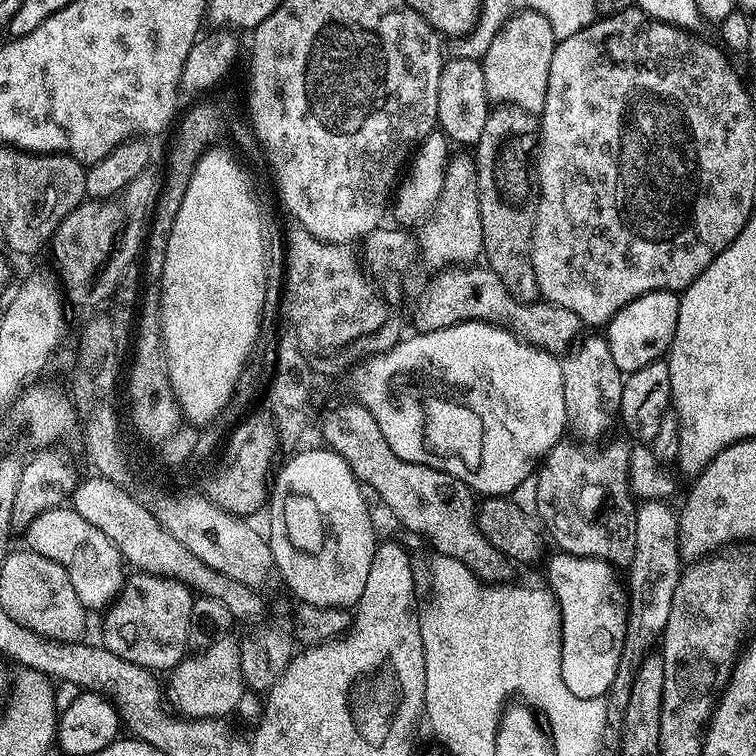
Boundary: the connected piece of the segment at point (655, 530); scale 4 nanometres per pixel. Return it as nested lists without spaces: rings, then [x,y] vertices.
[[[663,499],[643,501],[636,510],[634,526],[634,558],[626,566],[626,589],[628,595],[628,621],[626,622],[625,642],[622,644],[621,657],[618,659],[617,673],[606,699],[611,711],[622,714],[626,702],[630,702],[630,686],[634,686],[634,674],[638,666],[657,647],[663,637],[666,618],[670,618],[670,602],[674,602],[674,586],[678,586],[682,561],[678,546],[677,513],[672,512],[671,503]]]

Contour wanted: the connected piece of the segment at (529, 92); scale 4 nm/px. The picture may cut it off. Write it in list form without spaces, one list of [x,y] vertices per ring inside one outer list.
[[[516,12],[502,25],[482,57],[486,94],[493,105],[513,104],[522,110],[539,114],[546,102],[546,82],[550,58],[558,41],[550,22],[537,12]]]

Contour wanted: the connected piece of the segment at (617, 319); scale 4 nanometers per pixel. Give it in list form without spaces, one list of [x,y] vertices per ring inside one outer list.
[[[651,292],[634,298],[634,302],[622,306],[622,310],[614,314],[614,318],[606,325],[606,339],[610,358],[614,358],[614,366],[618,366],[620,372],[627,374],[634,370],[642,370],[642,366],[650,366],[650,362],[661,359],[667,353],[674,338],[674,330],[678,326],[679,305],[680,297],[675,292]]]

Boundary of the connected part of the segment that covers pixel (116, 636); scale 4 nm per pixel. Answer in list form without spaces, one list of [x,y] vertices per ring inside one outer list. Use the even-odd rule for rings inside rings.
[[[136,572],[125,579],[119,596],[107,609],[102,646],[126,662],[148,668],[157,674],[167,673],[180,663],[189,651],[191,588],[165,576]]]

